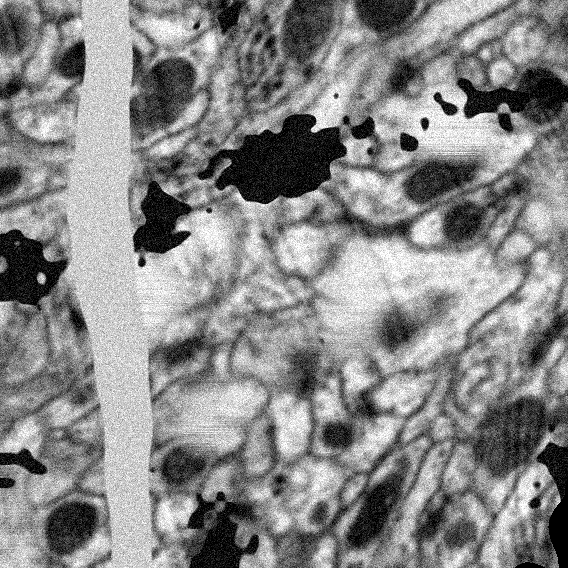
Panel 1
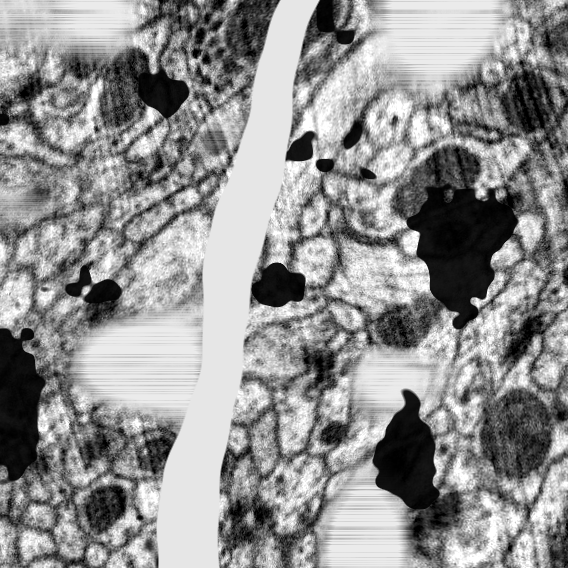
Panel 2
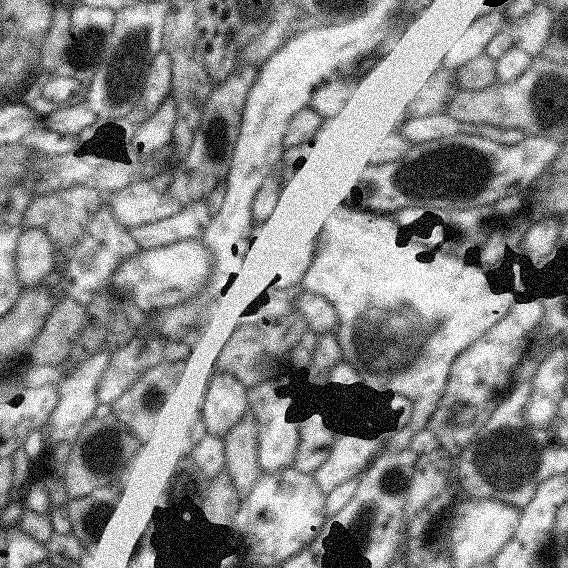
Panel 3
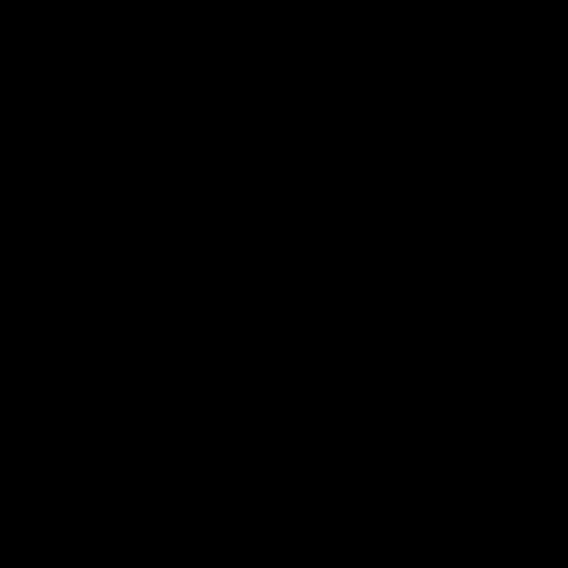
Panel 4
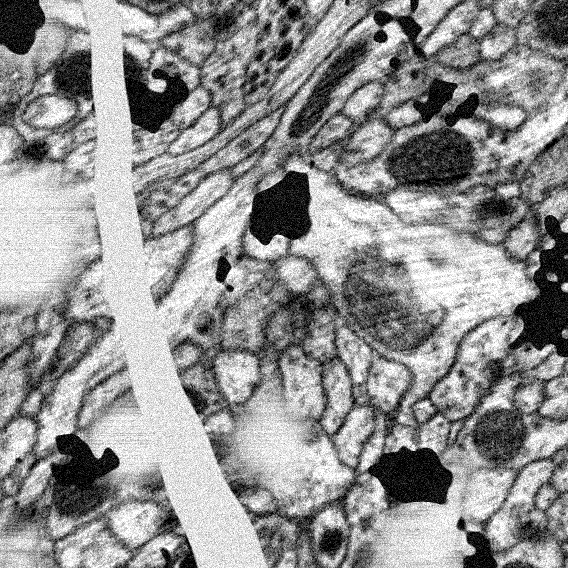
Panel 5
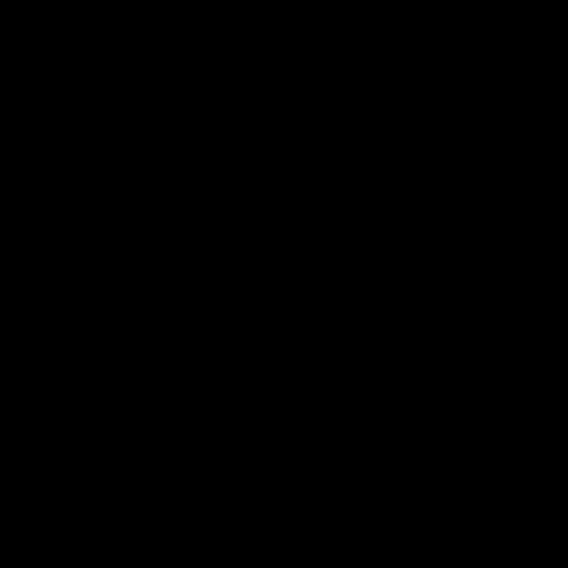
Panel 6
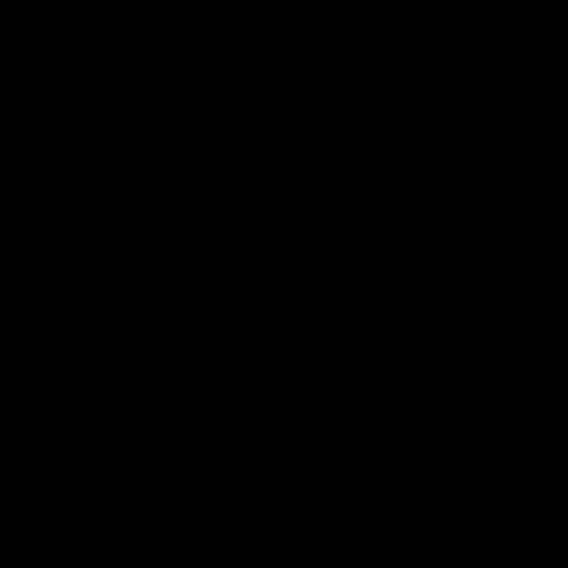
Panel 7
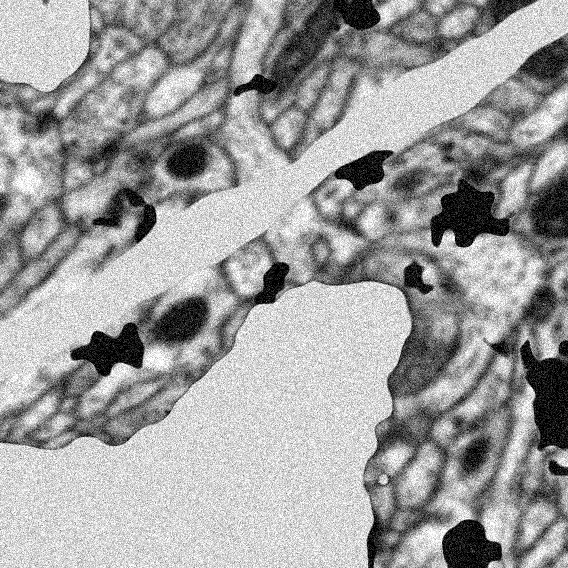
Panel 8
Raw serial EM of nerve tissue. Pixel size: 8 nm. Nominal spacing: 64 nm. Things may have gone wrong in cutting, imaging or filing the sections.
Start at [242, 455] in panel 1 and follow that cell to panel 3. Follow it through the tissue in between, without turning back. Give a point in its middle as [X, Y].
[240, 450]

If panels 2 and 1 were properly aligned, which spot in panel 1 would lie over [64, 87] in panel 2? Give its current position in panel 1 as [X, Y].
[47, 86]

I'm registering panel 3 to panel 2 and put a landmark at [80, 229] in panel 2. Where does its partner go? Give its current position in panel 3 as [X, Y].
[81, 207]

